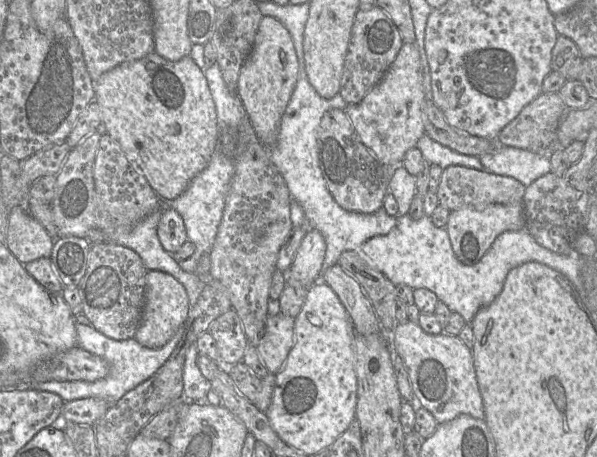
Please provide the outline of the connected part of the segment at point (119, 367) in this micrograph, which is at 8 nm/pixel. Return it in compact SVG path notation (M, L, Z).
M75 322L75 328L77 332L77 344L84 350L87 350L90 353L93 353L99 357L105 359L109 364L109 372L107 376L102 379L90 382L84 380L72 380L72 381L46 381L39 383L31 383L26 385L31 385L31 389L49 391L59 395L65 402L83 399L88 397L100 398L108 402L110 405L118 402L123 395L128 391L134 389L139 384L143 383L149 379L170 357L173 350L176 348L177 344L181 340L184 334L184 325L181 325L174 336L161 348L151 349L141 345L136 339L130 338L126 340L115 340L110 337L105 336L101 332L97 331L92 325L84 325L78 322Z

